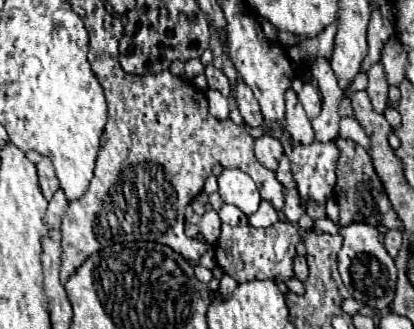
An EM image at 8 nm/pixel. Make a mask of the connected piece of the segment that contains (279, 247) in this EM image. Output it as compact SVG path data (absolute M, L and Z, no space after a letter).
M278 221L268 229L256 229L252 225L232 227L222 223L222 235L216 241L216 261L238 283L254 281L254 279L278 279L284 281L294 277L292 273L292 259L296 255L294 247L300 241L298 227L292 223Z

